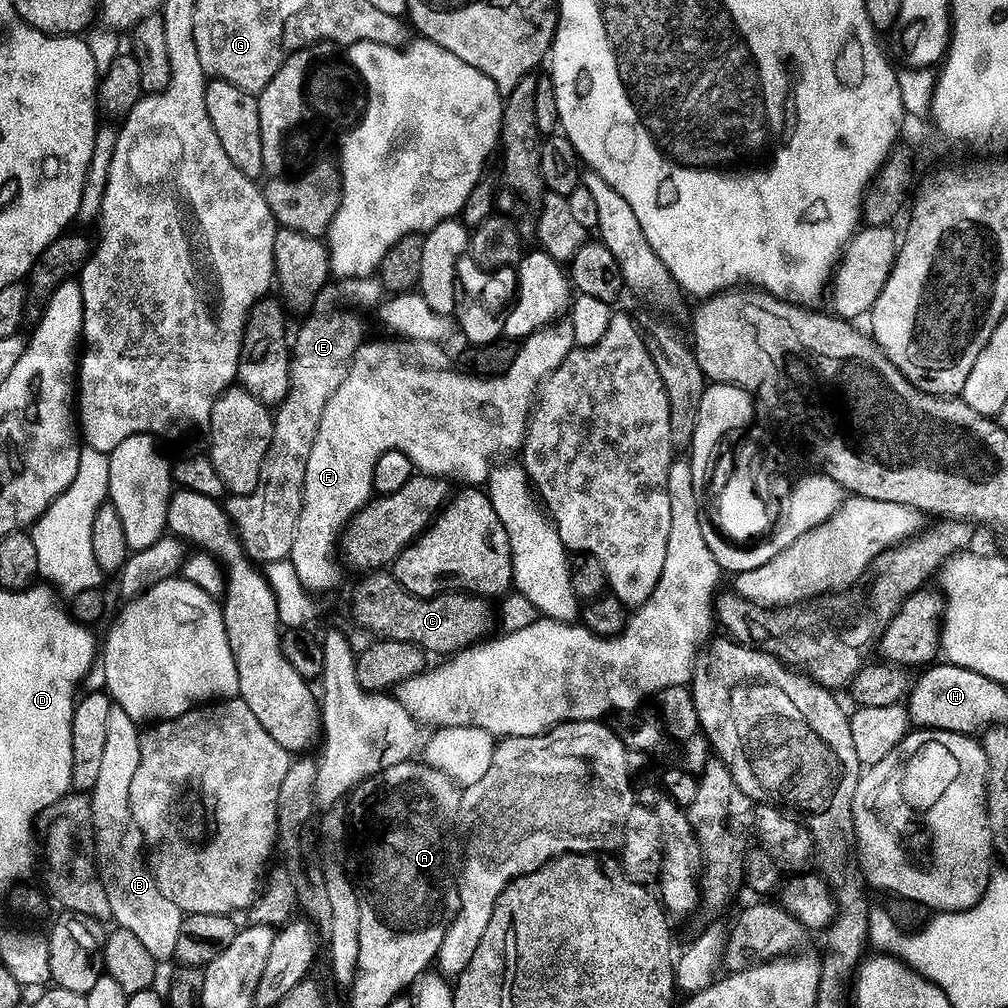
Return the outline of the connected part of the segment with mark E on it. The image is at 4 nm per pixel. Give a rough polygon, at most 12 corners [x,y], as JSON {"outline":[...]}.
{"outline":[[372,276],[325,284],[290,344],[258,486],[226,511],[257,565],[287,561],[328,396],[365,343]]}

